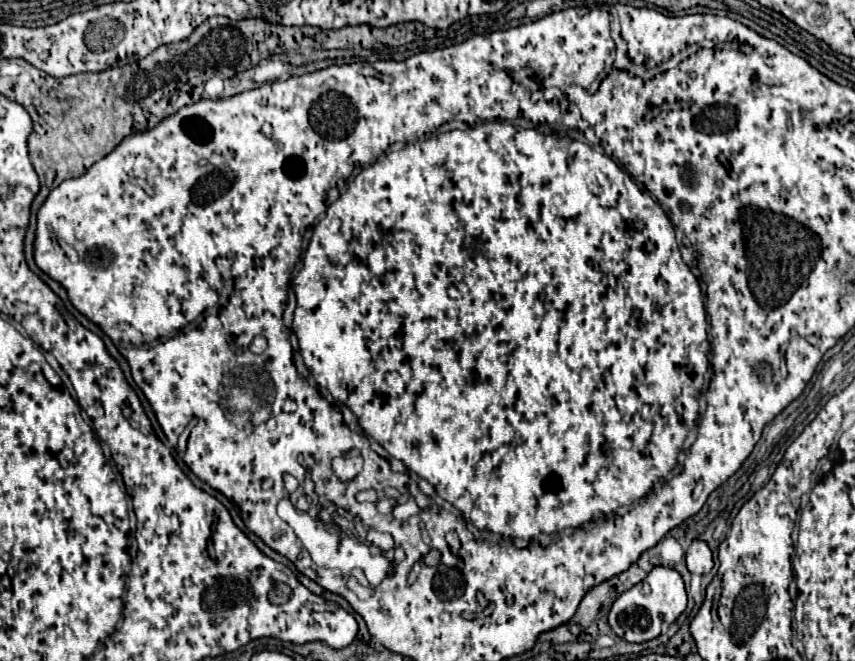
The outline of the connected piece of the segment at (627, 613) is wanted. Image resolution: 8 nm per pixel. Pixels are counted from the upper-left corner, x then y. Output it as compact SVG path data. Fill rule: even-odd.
M656 566L640 584L622 592L608 614L610 626L616 636L628 642L646 642L656 638L662 632L662 624L674 622L686 610L686 588L682 576L674 568Z

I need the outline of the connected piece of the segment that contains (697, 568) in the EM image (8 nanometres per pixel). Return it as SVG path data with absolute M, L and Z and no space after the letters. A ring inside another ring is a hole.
M694 540L686 550L686 564L692 574L706 574L714 566L712 550L704 540Z

